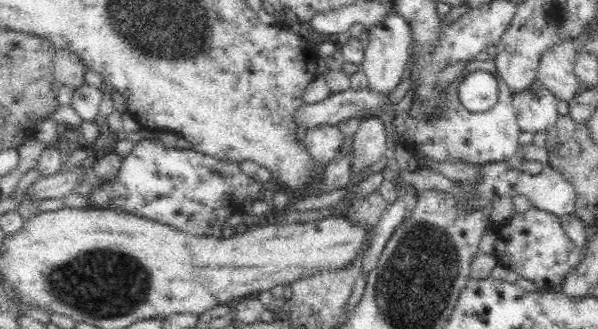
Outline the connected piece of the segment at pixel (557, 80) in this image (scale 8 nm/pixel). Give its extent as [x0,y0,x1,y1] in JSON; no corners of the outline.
[536,40,582,103]

